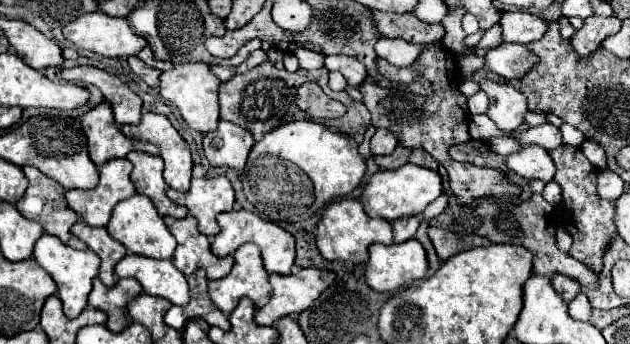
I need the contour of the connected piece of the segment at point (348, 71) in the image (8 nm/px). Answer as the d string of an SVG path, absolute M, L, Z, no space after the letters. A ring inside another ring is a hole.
M333 55L333 57L327 57L325 59L325 67L329 69L329 71L339 71L345 79L347 79L347 83L351 85L351 87L361 87L363 85L363 81L367 79L367 69L365 69L365 65L361 63L361 61L357 61L357 59L351 59L351 57L343 57L343 55Z

